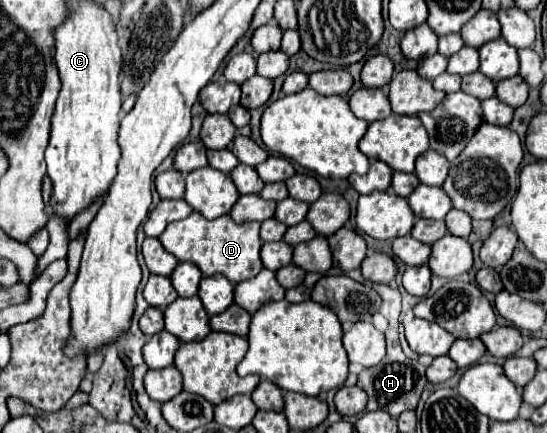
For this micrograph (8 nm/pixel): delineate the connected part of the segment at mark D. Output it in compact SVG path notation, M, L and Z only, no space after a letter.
M191 212L185 220L171 222L165 228L165 232L159 236L159 242L177 260L193 262L203 276L223 274L229 278L231 284L237 284L255 276L263 268L263 262L259 256L263 246L259 238L259 226L261 226L259 222L235 224L229 214L219 216L215 220L207 220L199 212Z

